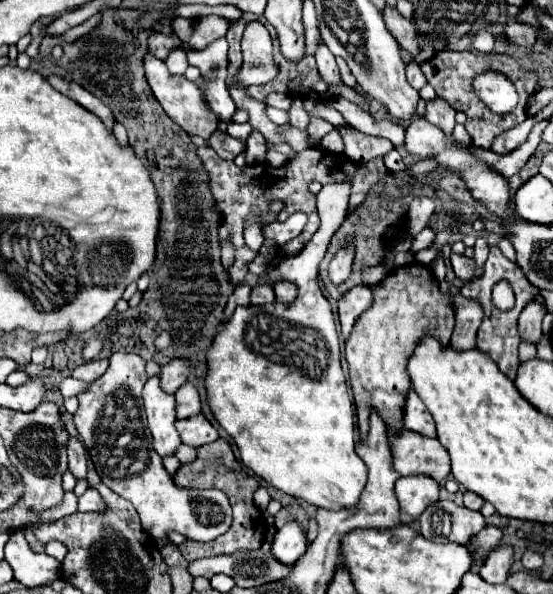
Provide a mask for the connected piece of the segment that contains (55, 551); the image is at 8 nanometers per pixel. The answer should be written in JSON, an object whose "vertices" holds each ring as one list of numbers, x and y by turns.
{"vertices":[[51,541,45,545,45,553,62,562,67,554,67,548,61,542]]}

